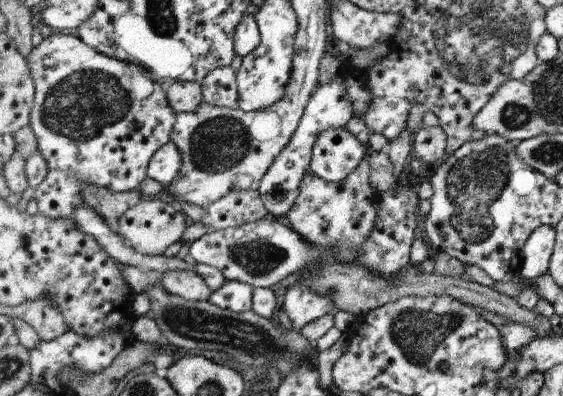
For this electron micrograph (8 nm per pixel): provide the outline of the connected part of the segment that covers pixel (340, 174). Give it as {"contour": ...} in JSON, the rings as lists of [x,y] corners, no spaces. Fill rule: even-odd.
{"contour":[[[347,128],[326,129],[315,144],[309,171],[328,182],[341,183],[367,157],[368,149]]]}

